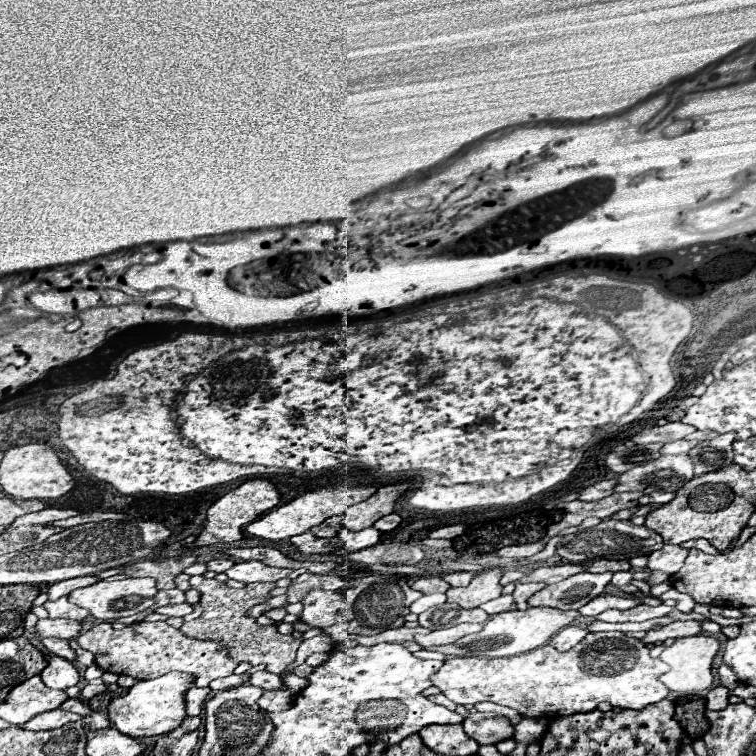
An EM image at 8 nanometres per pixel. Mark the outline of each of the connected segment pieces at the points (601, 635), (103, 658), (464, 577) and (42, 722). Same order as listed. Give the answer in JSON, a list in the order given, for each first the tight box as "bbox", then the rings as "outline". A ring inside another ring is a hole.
[{"bbox":[431,632,669,716],"outline":[[[593,632],[587,634],[569,652],[557,652],[545,644],[527,654],[513,658],[449,658],[439,672],[431,676],[437,686],[455,704],[495,702],[515,708],[521,716],[569,716],[591,712],[599,702],[609,702],[613,708],[639,710],[667,698],[669,690],[659,676],[667,664],[649,656],[649,648],[623,632]]]},{"bbox":[77,622,237,686],"outline":[[[99,622],[91,630],[77,636],[81,648],[95,656],[95,664],[105,672],[127,674],[135,680],[157,678],[167,672],[181,672],[195,678],[193,686],[209,686],[211,680],[221,676],[231,676],[237,668],[227,656],[227,650],[219,642],[195,640],[181,634],[181,630],[171,628],[167,622],[137,622],[125,626],[123,630],[113,630],[109,622]]]},{"bbox":[443,572,473,586],"outline":[[[453,572],[453,574],[445,574],[443,576],[451,586],[465,586],[469,584],[469,580],[473,580],[471,572]]]},{"bbox":[23,708,81,730],"outline":[[[57,708],[57,710],[37,714],[33,720],[25,722],[23,728],[29,728],[29,730],[53,730],[53,728],[61,728],[67,722],[77,722],[77,720],[81,720],[79,714],[65,712],[65,710]]]}]

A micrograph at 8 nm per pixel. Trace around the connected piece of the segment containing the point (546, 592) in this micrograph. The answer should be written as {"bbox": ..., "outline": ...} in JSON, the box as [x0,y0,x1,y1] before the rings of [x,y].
{"bbox":[529,572,613,610],"outline":[[[579,572],[563,582],[549,584],[543,590],[535,592],[529,598],[529,606],[549,606],[557,610],[579,610],[589,600],[603,594],[605,586],[611,582],[613,572],[605,574],[591,574],[591,572]]]}

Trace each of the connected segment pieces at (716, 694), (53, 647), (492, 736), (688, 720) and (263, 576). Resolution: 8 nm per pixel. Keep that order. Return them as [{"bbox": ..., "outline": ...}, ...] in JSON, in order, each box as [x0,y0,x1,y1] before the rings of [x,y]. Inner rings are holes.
[{"bbox":[705,686,729,710],"outline":[[[715,686],[715,688],[707,690],[707,696],[705,696],[705,700],[707,700],[707,708],[709,708],[709,710],[723,710],[723,708],[729,704],[727,698],[729,698],[727,688],[723,688],[723,686]]]},{"bbox":[37,636,75,662],"outline":[[[37,636],[37,640],[39,640],[49,652],[53,652],[53,654],[65,658],[65,660],[71,660],[71,662],[75,660],[75,652],[71,650],[71,646],[69,646],[67,640],[57,640],[57,638],[47,638],[47,640],[43,640],[43,638],[39,638],[39,636]]]},{"bbox":[463,712,515,744],"outline":[[[475,712],[463,722],[463,726],[465,732],[479,744],[497,744],[513,738],[515,732],[515,726],[507,718],[495,716],[491,712]]]},{"bbox":[675,698,709,740],"outline":[[[699,698],[675,702],[675,716],[691,740],[705,736],[709,730],[709,722],[705,718],[705,702]]]},{"bbox":[225,560,291,584],"outline":[[[251,560],[251,562],[237,562],[225,574],[231,580],[239,580],[243,584],[249,584],[249,582],[277,582],[281,578],[287,578],[291,574],[291,570],[271,568],[271,566],[265,566],[263,562]]]}]

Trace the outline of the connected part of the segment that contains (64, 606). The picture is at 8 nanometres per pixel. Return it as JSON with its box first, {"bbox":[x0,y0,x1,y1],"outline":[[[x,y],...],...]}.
{"bbox":[45,596,89,622],"outline":[[[67,596],[55,600],[55,602],[45,602],[45,608],[49,612],[49,618],[69,618],[69,620],[77,620],[77,622],[83,622],[89,612],[85,612],[83,608],[71,604],[67,600]]]}

